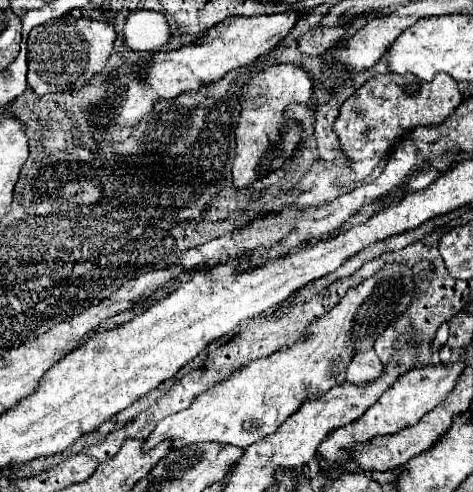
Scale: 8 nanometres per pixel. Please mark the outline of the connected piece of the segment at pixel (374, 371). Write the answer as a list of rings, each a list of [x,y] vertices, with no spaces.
[[[374,349],[370,351],[358,351],[352,361],[348,363],[348,371],[346,371],[346,381],[360,385],[360,383],[370,383],[374,381],[380,373],[384,371],[384,365],[380,363],[378,355],[374,353]]]

